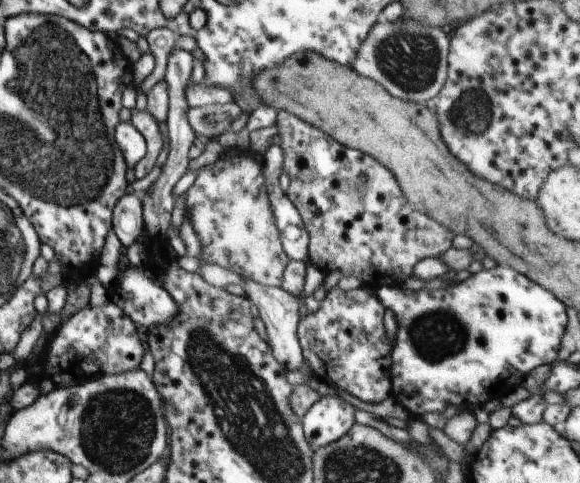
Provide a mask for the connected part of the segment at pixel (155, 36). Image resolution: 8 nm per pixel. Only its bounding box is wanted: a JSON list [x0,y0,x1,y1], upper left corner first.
[136,27,178,94]

